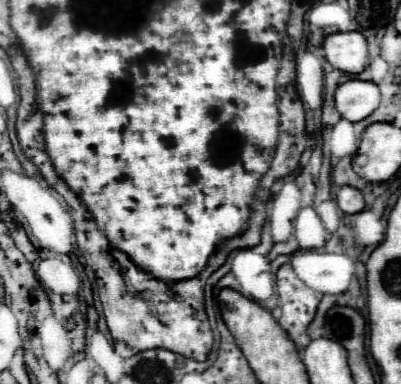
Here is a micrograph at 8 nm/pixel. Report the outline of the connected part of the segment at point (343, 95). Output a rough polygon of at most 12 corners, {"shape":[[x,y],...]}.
{"shape":[[351,79],[335,91],[335,109],[357,123],[381,103],[379,87]]}

